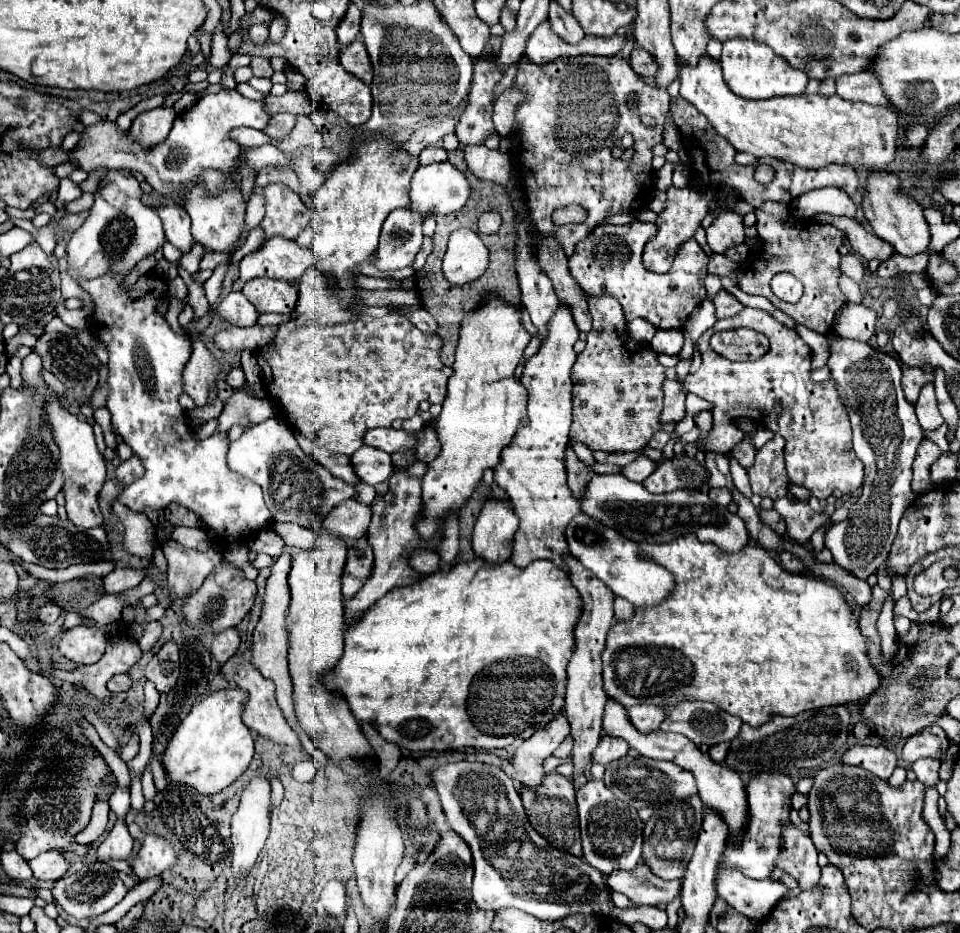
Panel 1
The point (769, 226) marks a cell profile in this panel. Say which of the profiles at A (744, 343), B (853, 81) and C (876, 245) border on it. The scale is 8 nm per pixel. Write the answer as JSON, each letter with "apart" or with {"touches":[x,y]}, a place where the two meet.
{"A":"apart","B":"apart","C":{"touches":[834,225]}}

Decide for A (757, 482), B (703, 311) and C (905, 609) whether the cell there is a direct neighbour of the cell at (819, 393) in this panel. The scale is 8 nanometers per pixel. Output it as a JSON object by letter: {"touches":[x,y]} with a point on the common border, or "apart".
{"A":{"touches":[783,456]},"B":{"touches":[707,330]},"C":"apart"}

